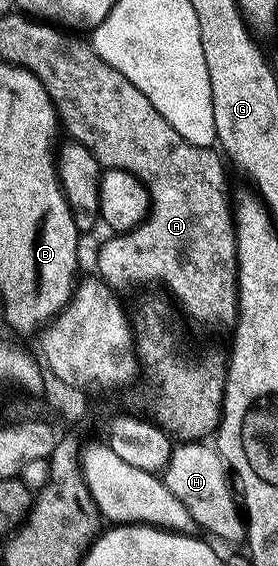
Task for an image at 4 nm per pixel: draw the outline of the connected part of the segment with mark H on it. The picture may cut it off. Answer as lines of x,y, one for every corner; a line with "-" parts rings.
187,441
176,446
165,470
165,482
173,497
189,509
196,528
204,527
209,534
227,543
246,544
247,524
233,490
233,476
218,450
207,446
211,445
203,441

